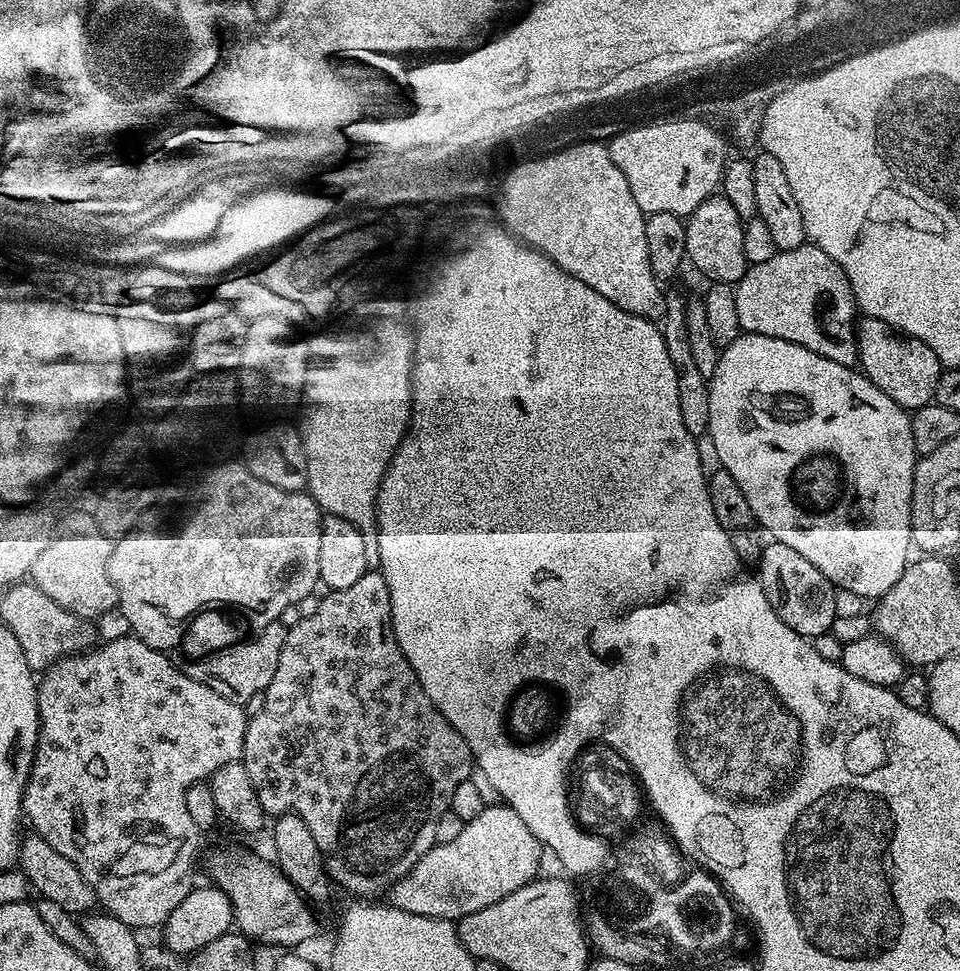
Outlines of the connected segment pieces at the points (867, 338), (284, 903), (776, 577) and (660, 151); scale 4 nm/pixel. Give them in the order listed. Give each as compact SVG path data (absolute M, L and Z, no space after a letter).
M864 316L859 321L856 345L859 371L870 382L874 382L874 386L878 386L882 394L894 398L894 402L898 402L898 406L905 410L915 410L933 403L934 386L938 386L942 365L930 346L926 346L918 338L895 331L889 324L873 316Z
M216 848L208 856L208 872L212 875L211 883L231 898L232 918L243 935L257 945L281 944L281 949L292 950L297 947L295 944L315 938L316 916L312 913L313 905L268 860L244 848Z
M777 540L765 543L760 549L758 579L766 594L766 602L774 606L774 614L778 614L790 630L809 638L832 631L837 616L834 610L837 587L828 581L822 570L818 570L818 566L814 566L814 562L802 558L794 546L786 546Z
M666 119L628 128L609 139L606 147L614 166L618 166L626 182L630 182L634 202L638 202L645 214L669 212L687 218L721 187L730 146L721 142L721 129L706 119Z

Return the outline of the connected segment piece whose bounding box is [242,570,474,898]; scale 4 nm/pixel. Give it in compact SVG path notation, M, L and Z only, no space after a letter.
M369 570L366 574L362 574L362 578L358 578L358 582L354 582L337 592L331 591L328 597L321 599L319 611L315 615L311 615L310 618L299 617L296 622L297 624L293 628L289 627L284 633L282 658L278 658L278 670L274 670L274 678L270 678L270 686L263 692L262 710L258 714L248 717L242 763L246 774L250 774L250 782L254 782L254 790L258 794L258 802L262 802L264 813L269 817L275 818L285 816L287 812L293 812L295 816L302 818L302 822L306 822L306 826L310 826L310 834L314 834L314 842L318 842L318 850L322 854L329 877L339 887L341 884L346 891L353 892L356 898L376 898L379 897L376 895L380 891L381 895L385 890L391 888L394 882L398 882L403 878L432 849L433 844L437 843L438 835L436 836L436 831L440 828L440 819L443 818L444 812L446 816L449 811L448 803L450 798L454 794L455 788L458 787L458 782L469 779L472 773L474 767L472 751L466 746L462 734L458 734L458 730L454 730L454 726L450 726L450 722L446 722L446 718L442 718L442 714L436 709L434 702L430 702L430 698L426 698L426 690L422 690L422 682L418 682L418 674L414 674L410 662L406 662L406 654L402 654L402 646L398 646L398 638L394 638L394 622L392 621L392 611L390 610L390 586L386 586L386 578L380 571Z

